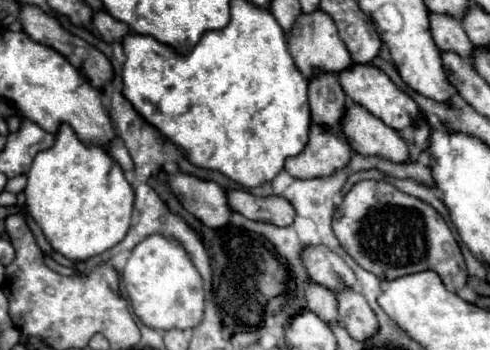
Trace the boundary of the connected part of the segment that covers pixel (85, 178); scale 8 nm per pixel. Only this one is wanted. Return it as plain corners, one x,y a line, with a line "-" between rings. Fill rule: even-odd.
61,125
55,145
35,157
27,179
27,213
63,257
87,261
115,247
127,235
133,211
131,185
105,149
85,147
69,125

